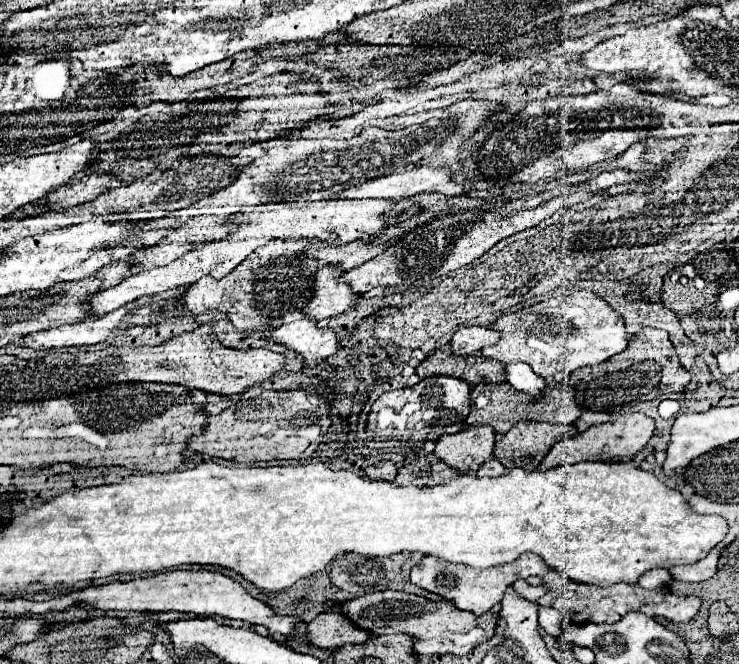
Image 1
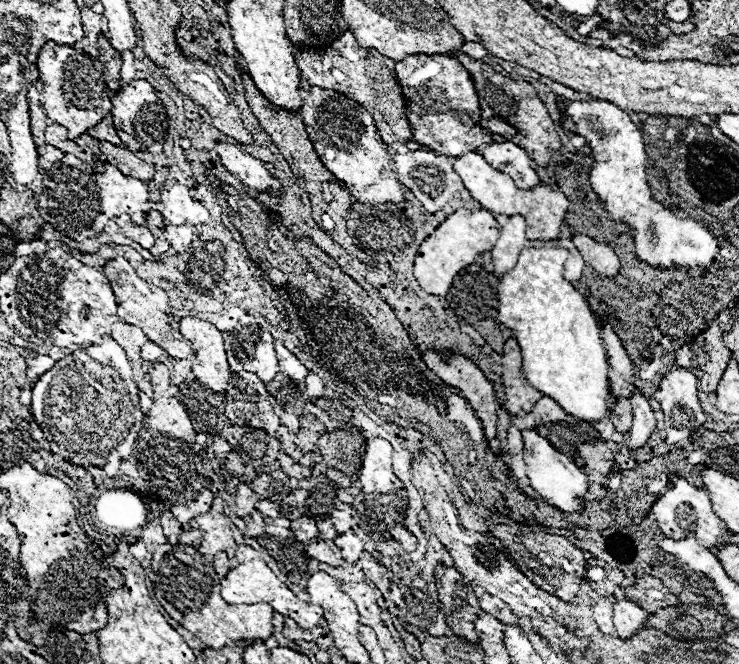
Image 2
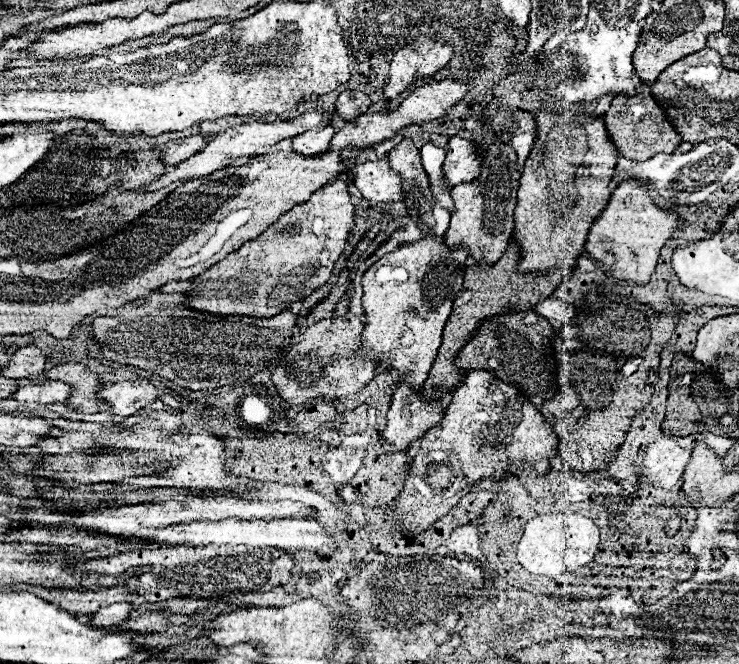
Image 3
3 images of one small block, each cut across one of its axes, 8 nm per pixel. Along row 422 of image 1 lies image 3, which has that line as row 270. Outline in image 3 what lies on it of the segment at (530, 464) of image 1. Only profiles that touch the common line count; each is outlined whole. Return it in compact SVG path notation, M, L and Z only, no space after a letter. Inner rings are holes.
M538 112L536 124L538 124L538 136L534 140L534 148L524 164L524 172L520 178L518 204L514 210L512 240L520 248L518 272L542 272L544 274L562 264L570 268L576 266L576 260L584 250L584 242L588 238L590 226L594 224L594 218L602 214L606 202L610 200L608 184L614 176L618 152L606 134L602 118L590 118L586 114L580 114L576 118L572 114Z

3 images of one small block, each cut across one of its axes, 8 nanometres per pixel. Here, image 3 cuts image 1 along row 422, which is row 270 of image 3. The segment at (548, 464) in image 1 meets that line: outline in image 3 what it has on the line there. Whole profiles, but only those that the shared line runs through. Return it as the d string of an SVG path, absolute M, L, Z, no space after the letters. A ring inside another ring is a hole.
M640 180L622 182L606 210L596 218L590 228L590 236L584 244L584 252L596 262L606 268L606 278L614 282L634 282L634 284L648 284L650 276L656 268L660 248L666 240L676 232L678 216L674 212L664 212L654 206L652 198L648 196L648 188Z

